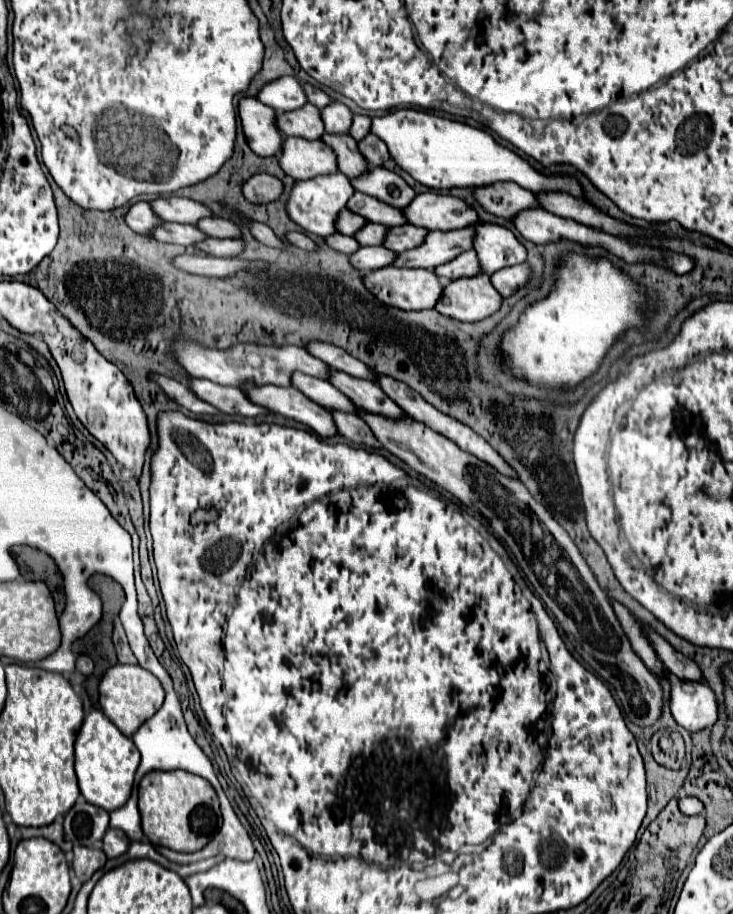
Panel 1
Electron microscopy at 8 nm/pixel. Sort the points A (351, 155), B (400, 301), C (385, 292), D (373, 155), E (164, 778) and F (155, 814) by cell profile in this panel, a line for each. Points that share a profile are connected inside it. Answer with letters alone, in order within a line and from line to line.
A
B C
D
E F

